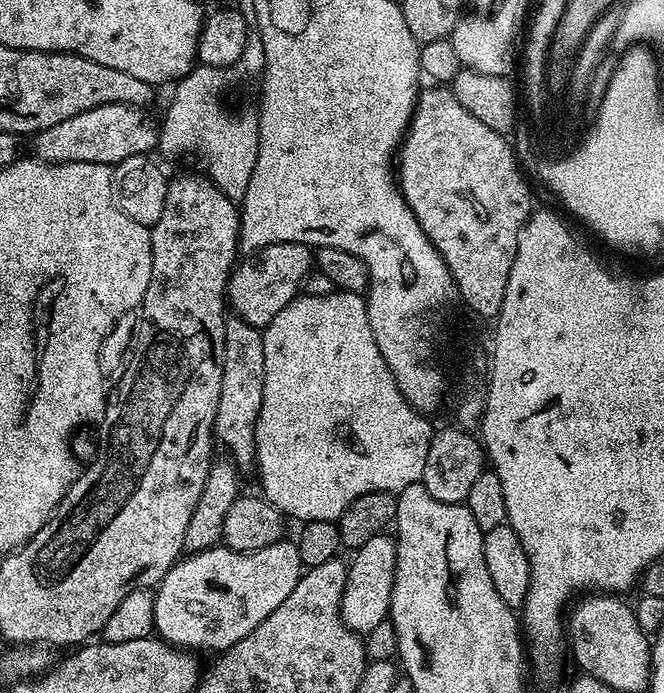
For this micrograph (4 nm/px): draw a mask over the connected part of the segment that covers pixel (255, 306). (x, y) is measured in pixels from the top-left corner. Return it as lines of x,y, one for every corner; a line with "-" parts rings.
292,238
269,242
258,254
245,255
233,267
228,278
227,303
235,315
250,322
250,326
263,330
274,318
274,314
278,314
278,310
296,299
304,279
313,268
314,252
309,245

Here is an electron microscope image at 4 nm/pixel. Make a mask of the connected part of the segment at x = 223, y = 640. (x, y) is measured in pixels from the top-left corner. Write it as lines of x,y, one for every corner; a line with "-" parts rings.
288,538
274,542
262,550
243,553
239,557
240,569
237,572
235,559
237,557
230,554
227,547
217,546
204,552
193,552
177,560
176,565
160,579
154,589
155,635
165,644
185,649
192,654
225,652
230,646
242,642
242,638
246,638
246,634
250,634
263,620
270,618
270,614
274,614
274,610
278,610
278,606
282,606
282,602
290,598
290,590
298,586
302,575
298,546

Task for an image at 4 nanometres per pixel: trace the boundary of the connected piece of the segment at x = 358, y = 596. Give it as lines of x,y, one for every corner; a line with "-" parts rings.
381,534
370,538
366,546
351,553
348,564
346,586
342,590
340,613
344,624
352,632
367,634
378,626
378,622
389,619
390,598
394,590
394,570
396,569
396,542
391,535

